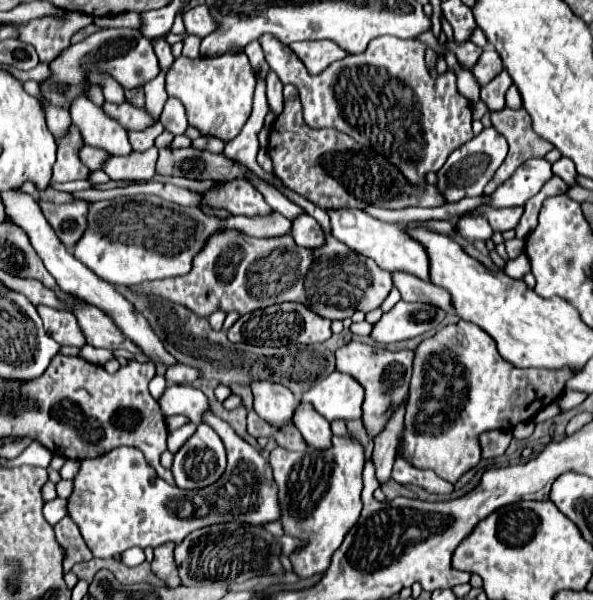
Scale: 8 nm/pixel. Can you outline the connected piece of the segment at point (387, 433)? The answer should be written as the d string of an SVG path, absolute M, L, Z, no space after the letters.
M404 407L396 409L390 419L386 429L382 429L376 437L374 437L374 465L376 465L376 477L380 479L380 483L386 483L390 479L390 471L396 459L396 447L400 441L400 433L402 433L402 425L404 425Z

